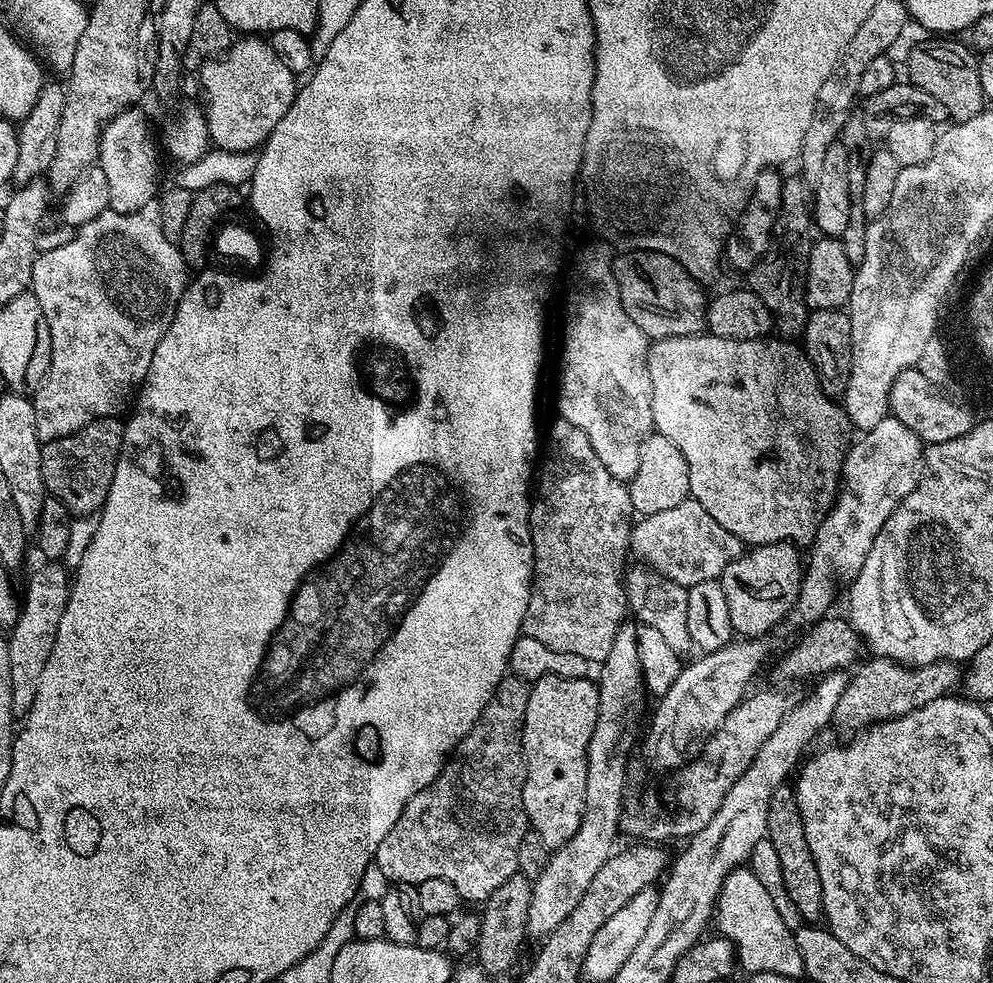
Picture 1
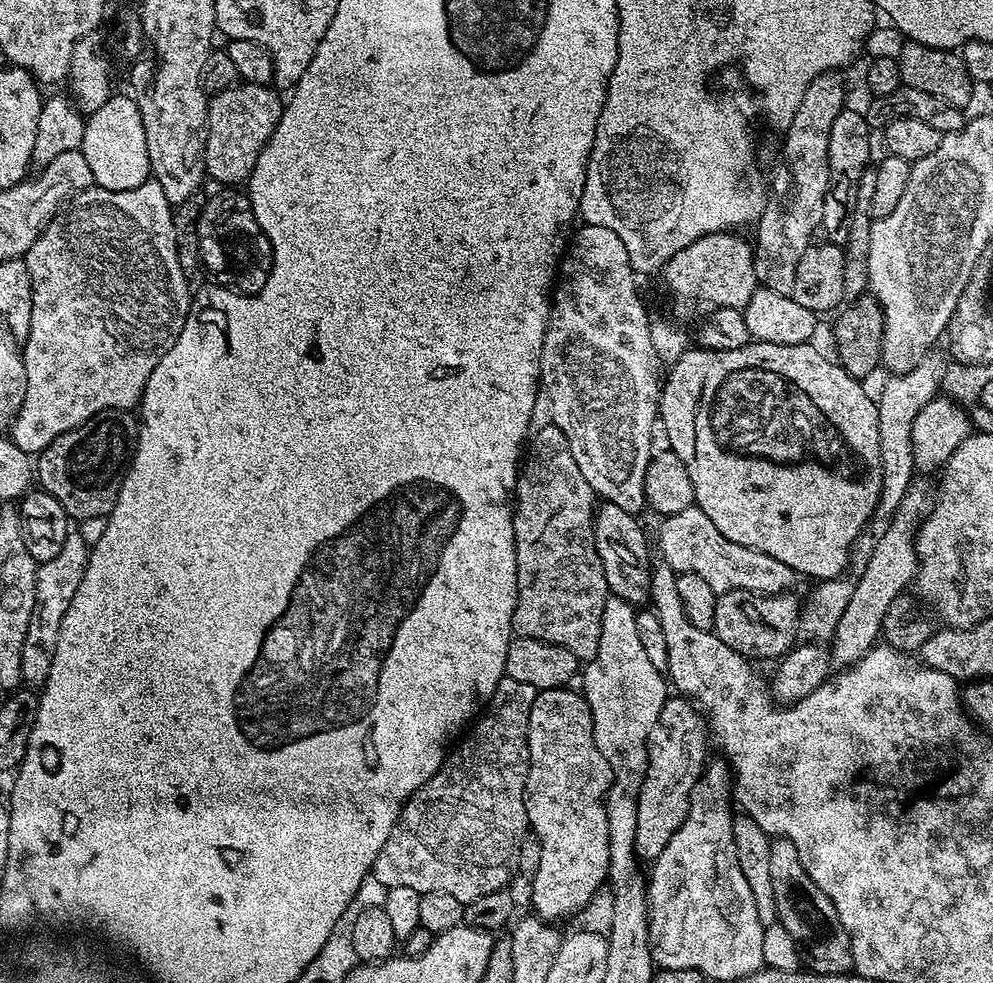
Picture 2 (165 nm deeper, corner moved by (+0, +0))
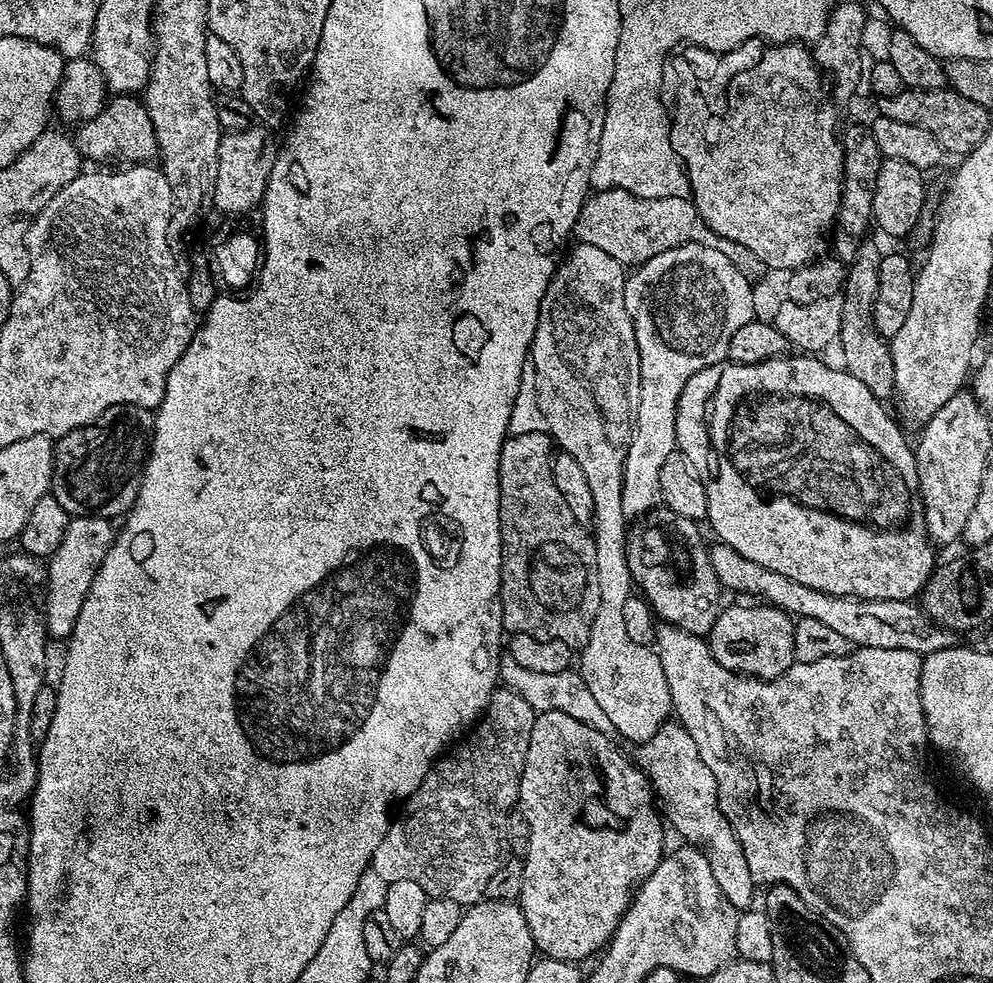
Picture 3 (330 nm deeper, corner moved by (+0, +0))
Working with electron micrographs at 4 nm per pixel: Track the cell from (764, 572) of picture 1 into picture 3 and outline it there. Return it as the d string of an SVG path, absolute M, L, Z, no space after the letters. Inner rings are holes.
M744 602L721 607L714 626L708 631L708 649L716 661L731 672L755 676L757 680L777 680L794 662L793 617L763 602Z

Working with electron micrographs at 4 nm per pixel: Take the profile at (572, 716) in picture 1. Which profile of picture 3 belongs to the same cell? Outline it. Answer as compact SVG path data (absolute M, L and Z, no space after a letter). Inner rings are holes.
M541 712L537 715L534 726L530 730L530 742L526 750L526 762L522 770L520 783L520 798L518 801L522 819L528 823L528 853L522 858L524 873L522 874L522 890L520 891L519 906L524 911L526 922L530 926L533 945L540 948L545 957L550 960L567 959L581 962L591 952L599 953L612 939L612 935L619 924L619 918L628 905L626 888L633 878L641 879L650 875L665 855L664 834L658 827L658 820L654 809L654 793L649 785L648 777L636 767L631 759L623 760L614 749L608 745L607 735L601 734L588 724L572 718L565 712Z

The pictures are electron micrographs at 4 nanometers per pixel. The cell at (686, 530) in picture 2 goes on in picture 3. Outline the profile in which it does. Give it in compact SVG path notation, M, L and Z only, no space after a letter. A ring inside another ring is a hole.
M717 543L715 547L710 567L713 576L720 581L721 589L745 592L748 595L745 597L759 598L763 603L780 608L793 618L814 618L831 626L854 646L878 650L914 650L921 657L957 647L958 633L935 624L912 600L859 600L857 596L826 594L822 590L802 586L802 582L794 582L794 578L786 578L786 574L774 574L774 570L766 570L758 566L758 562L742 558L742 554L730 546Z

